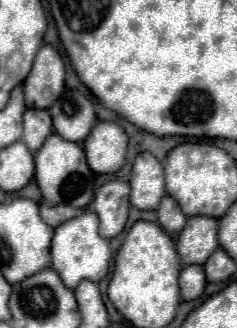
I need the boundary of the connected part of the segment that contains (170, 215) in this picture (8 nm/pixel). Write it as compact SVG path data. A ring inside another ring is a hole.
M165 196L157 208L157 216L159 216L159 224L169 232L169 234L177 234L183 230L187 218L183 216L179 204L175 204L175 200L171 200L171 196Z

